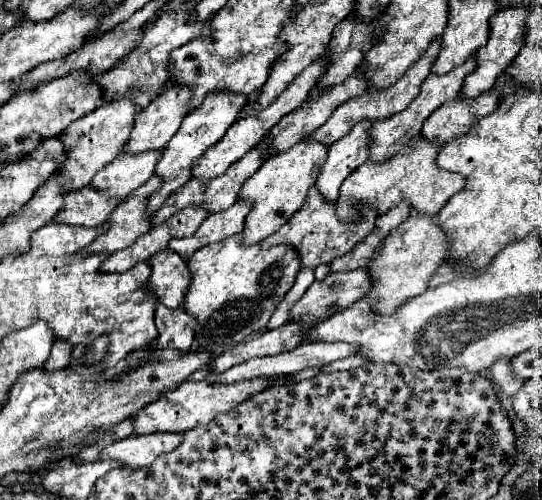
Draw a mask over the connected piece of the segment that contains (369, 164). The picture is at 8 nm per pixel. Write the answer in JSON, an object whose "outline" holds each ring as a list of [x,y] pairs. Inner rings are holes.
{"outline":[[[423,135],[419,137],[413,137],[409,139],[407,143],[401,145],[401,149],[389,157],[387,161],[365,161],[361,167],[357,167],[341,185],[341,193],[339,193],[339,199],[337,199],[337,209],[339,209],[339,217],[343,221],[353,221],[355,217],[355,209],[353,205],[357,203],[369,203],[377,209],[377,213],[385,213],[387,209],[391,209],[393,205],[397,205],[399,201],[409,201],[411,207],[419,213],[431,213],[431,215],[437,215],[439,209],[455,195],[463,189],[465,185],[465,177],[461,173],[451,173],[451,171],[445,171],[445,169],[439,169],[437,165],[437,155],[439,155],[439,149],[441,149],[441,143],[435,141],[435,139],[425,139]]]}

